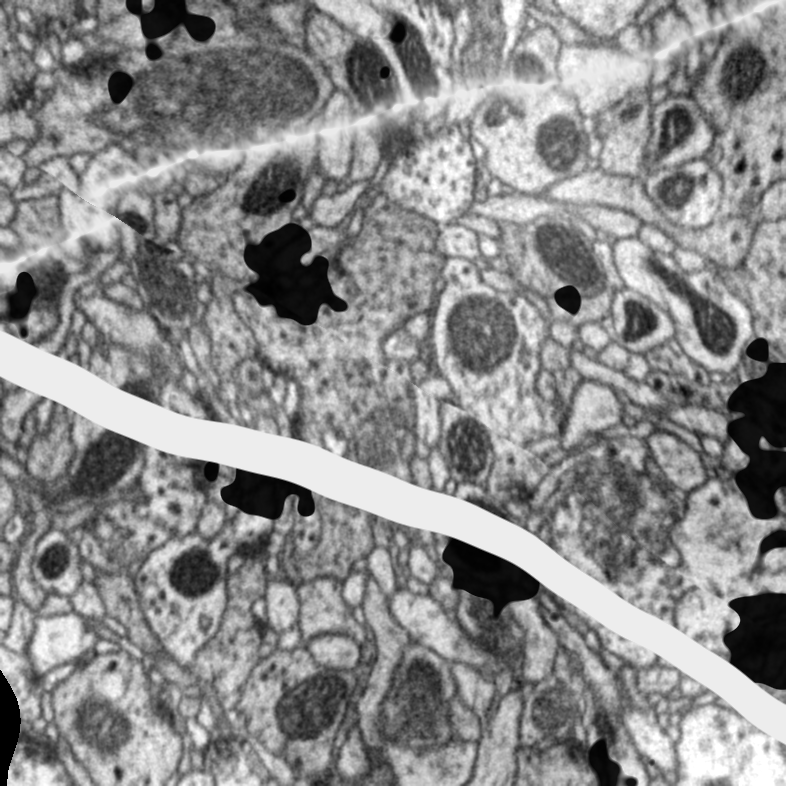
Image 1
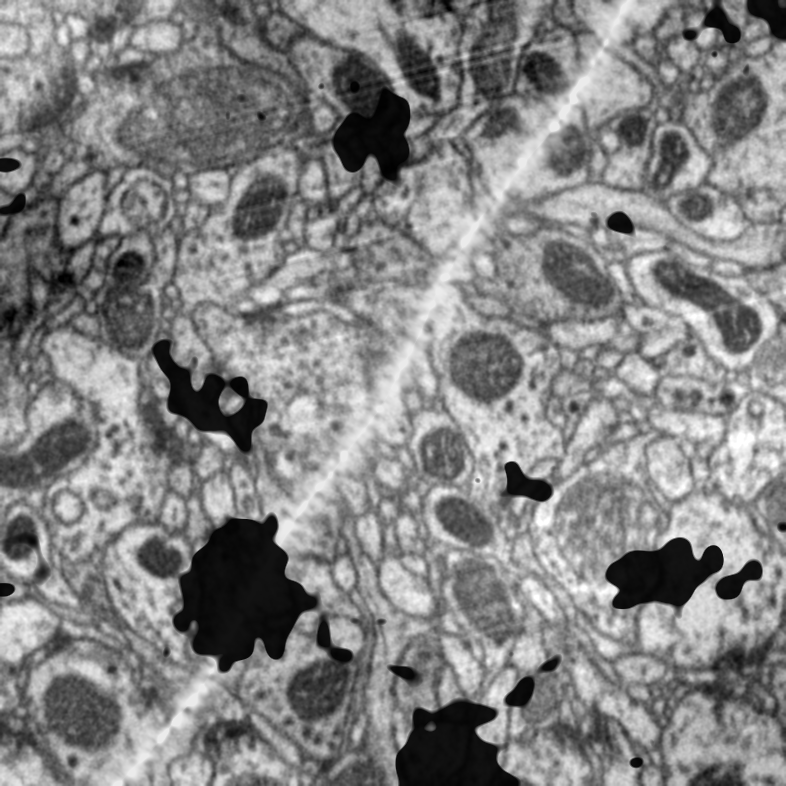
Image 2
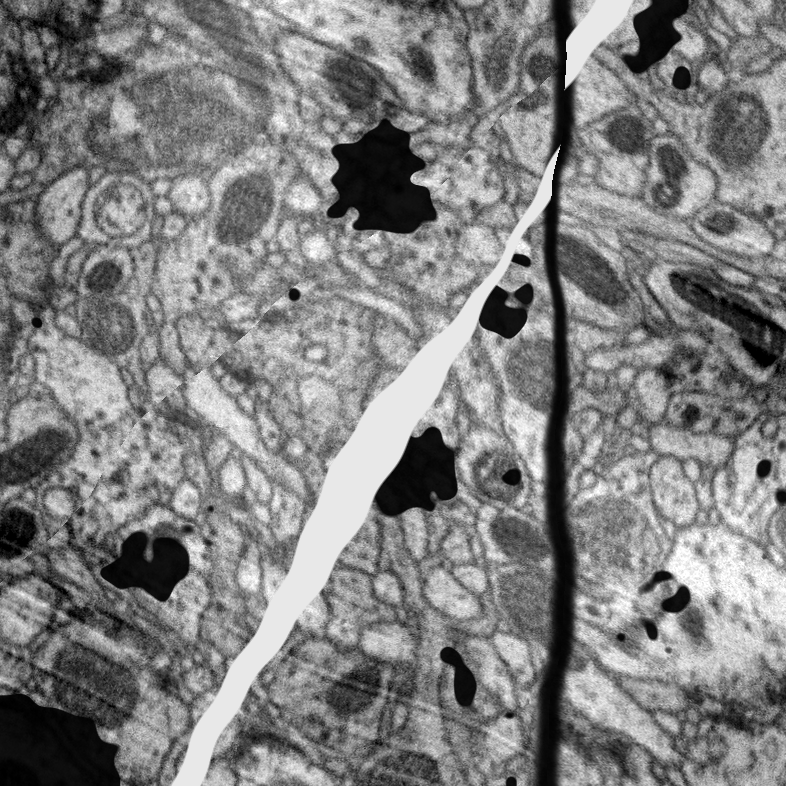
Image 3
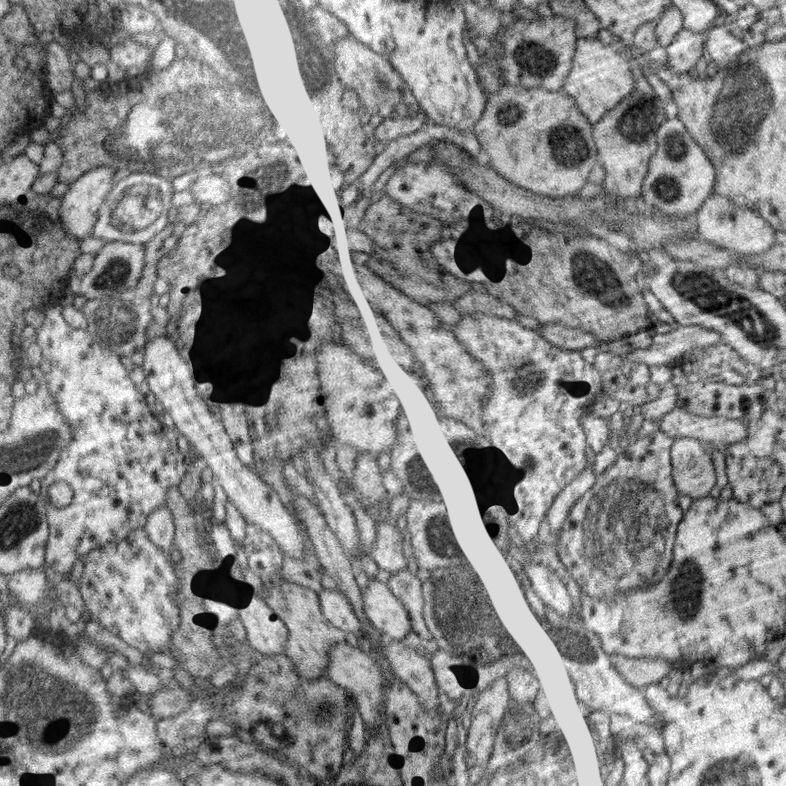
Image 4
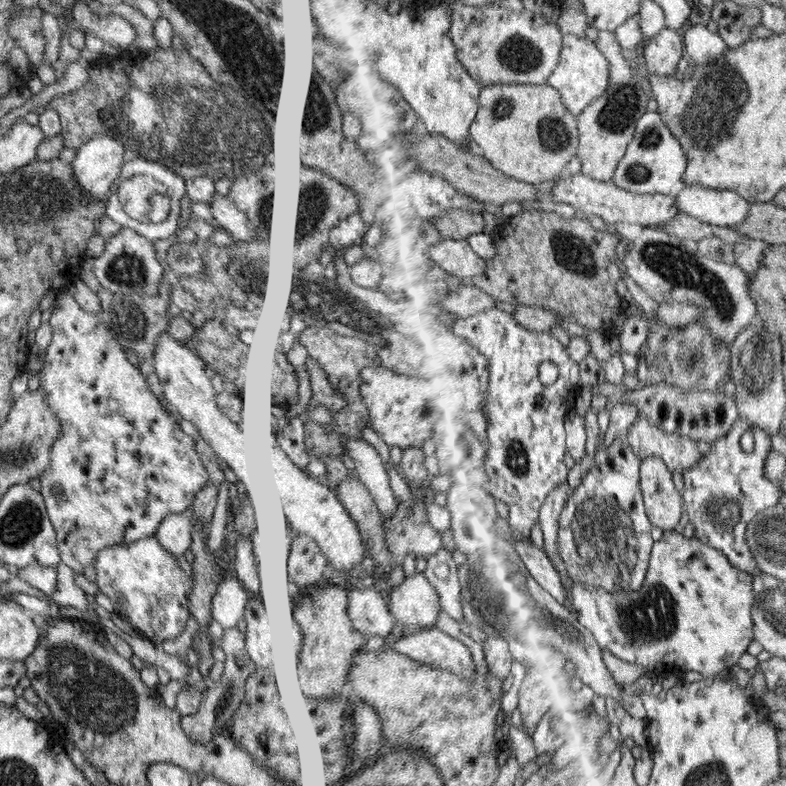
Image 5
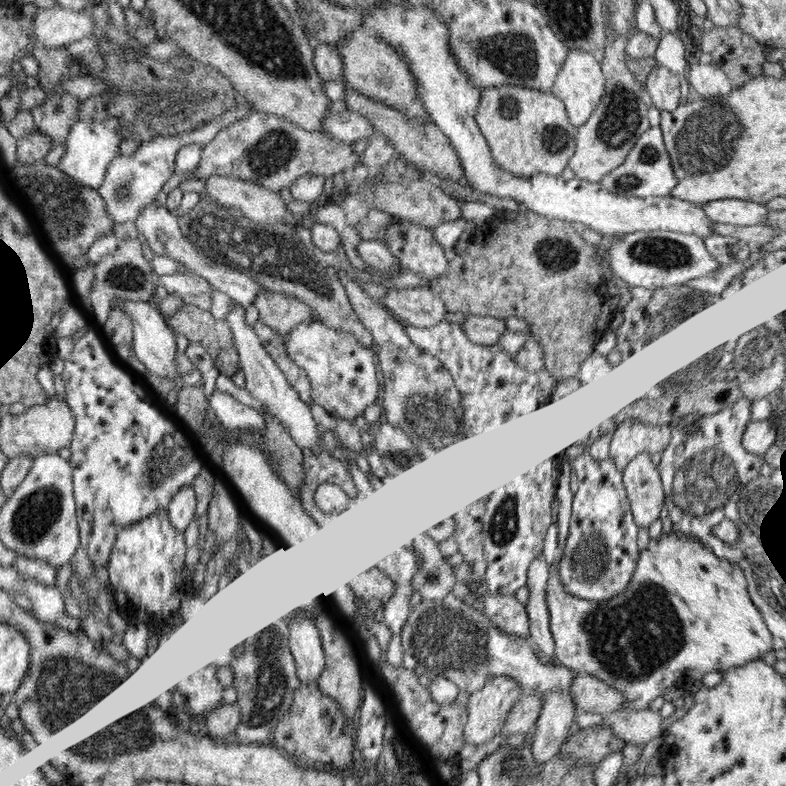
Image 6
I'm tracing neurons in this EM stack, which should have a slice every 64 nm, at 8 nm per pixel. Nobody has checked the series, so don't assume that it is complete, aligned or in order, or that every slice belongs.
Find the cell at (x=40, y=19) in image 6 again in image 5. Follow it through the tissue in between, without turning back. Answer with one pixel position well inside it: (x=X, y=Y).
(x=116, y=31)

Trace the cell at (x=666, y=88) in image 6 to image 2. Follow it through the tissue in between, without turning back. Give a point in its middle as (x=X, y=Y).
(x=685, y=54)

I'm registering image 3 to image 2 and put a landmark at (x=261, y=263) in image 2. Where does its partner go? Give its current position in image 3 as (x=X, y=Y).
(x=243, y=277)

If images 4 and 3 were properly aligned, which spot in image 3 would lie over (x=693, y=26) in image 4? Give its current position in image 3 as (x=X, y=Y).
(x=679, y=52)

